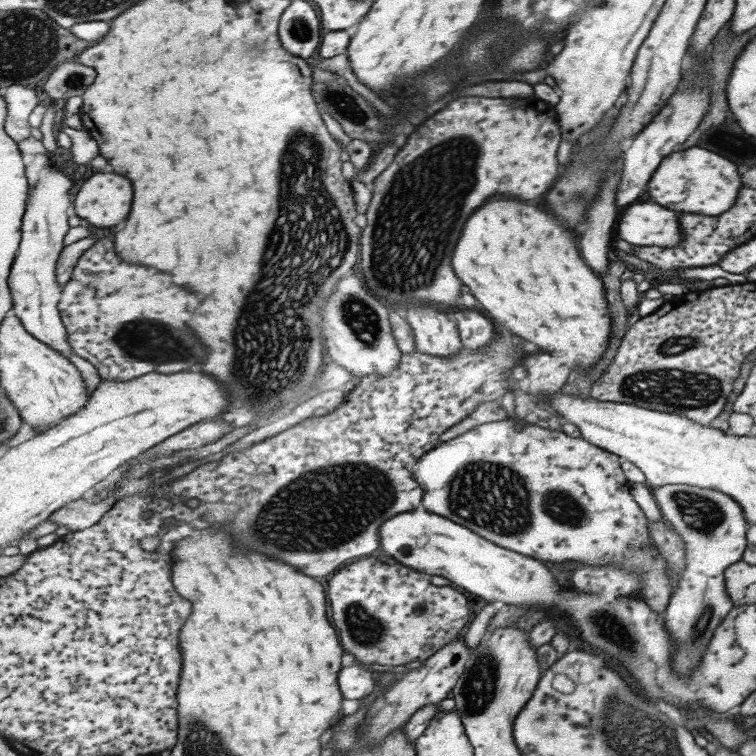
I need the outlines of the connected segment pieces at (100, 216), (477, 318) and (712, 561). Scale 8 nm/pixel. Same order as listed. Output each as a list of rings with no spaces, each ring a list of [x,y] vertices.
[[[95,174],[80,187],[74,213],[99,228],[117,226],[127,220],[133,204],[133,184],[119,174]]]
[[[460,307],[453,310],[451,316],[458,323],[460,337],[467,350],[477,352],[481,348],[487,348],[495,340],[495,326],[489,322],[489,318],[481,316],[479,312],[471,312],[467,308]]]
[[[669,484],[652,490],[661,517],[677,529],[685,541],[686,562],[684,572],[675,584],[674,591],[663,611],[663,624],[677,646],[675,664],[677,672],[687,672],[701,656],[711,632],[731,611],[732,605],[727,592],[723,572],[725,568],[741,560],[747,544],[746,520],[739,504],[713,488],[695,488],[685,484]]]

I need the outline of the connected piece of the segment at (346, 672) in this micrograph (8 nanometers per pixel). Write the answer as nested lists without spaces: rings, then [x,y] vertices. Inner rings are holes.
[[[354,663],[341,670],[341,690],[347,700],[362,700],[377,688],[378,674],[364,665]]]

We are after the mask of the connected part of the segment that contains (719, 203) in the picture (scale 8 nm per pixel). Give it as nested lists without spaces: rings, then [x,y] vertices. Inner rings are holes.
[[[689,148],[683,152],[673,152],[673,156],[657,168],[653,184],[649,184],[649,196],[653,202],[665,204],[665,208],[673,208],[675,212],[683,210],[703,216],[719,216],[733,206],[739,188],[741,180],[733,162],[703,148]]]

